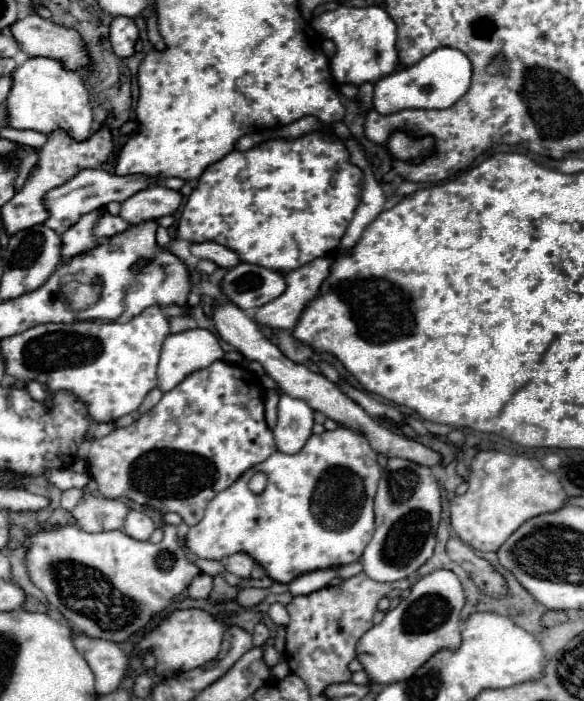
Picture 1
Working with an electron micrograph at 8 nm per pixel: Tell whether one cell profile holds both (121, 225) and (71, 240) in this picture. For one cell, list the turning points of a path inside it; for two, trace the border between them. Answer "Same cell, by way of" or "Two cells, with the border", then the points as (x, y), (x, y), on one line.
Two cells, with the border (107, 212), (103, 212), (103, 215), (99, 216), (98, 224), (95, 224), (95, 234), (99, 238), (109, 238)

